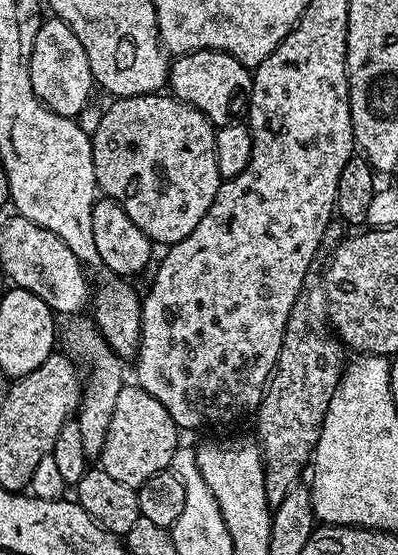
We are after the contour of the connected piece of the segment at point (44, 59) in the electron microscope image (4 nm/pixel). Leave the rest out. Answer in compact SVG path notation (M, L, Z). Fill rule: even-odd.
M47 17L38 30L36 48L32 48L30 79L39 100L52 112L65 118L77 119L90 98L90 89L95 89L96 83L84 44L76 40L76 32L72 32L68 24L56 17Z

